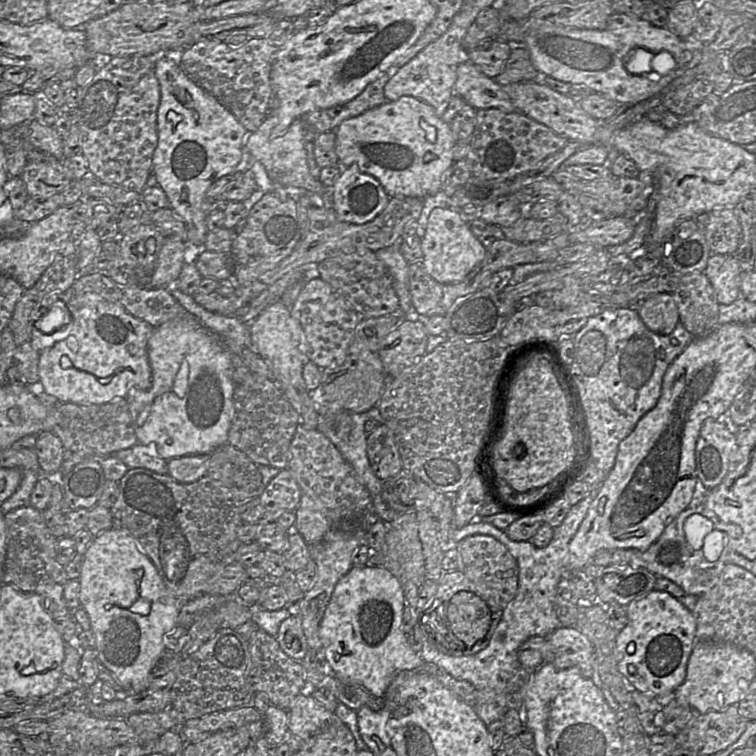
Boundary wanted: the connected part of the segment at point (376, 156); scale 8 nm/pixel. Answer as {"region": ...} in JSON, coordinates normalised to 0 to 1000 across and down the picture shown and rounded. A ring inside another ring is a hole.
{"region":[[[532,127],[475,153],[456,157],[443,172],[443,200],[452,221],[472,218],[474,224],[497,235],[515,261],[537,259],[563,262],[582,254],[587,228],[602,213],[599,196],[604,187],[595,164],[575,151],[574,143],[545,127]]]}

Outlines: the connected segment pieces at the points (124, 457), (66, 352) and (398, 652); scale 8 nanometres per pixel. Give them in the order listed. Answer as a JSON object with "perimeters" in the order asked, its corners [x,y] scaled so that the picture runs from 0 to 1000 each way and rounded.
{"perimeters":[[[[181,586],[147,602],[159,607],[171,620],[193,619],[209,627],[222,627],[222,610],[209,603],[205,586],[197,590]]],[[[98,386],[89,405],[93,415],[93,442],[70,459],[52,468],[52,504],[44,512],[71,524],[81,533],[134,536],[163,528],[175,512],[196,516],[201,493],[194,467],[194,454],[204,434],[194,426],[171,415],[151,397],[126,386]]],[[[467,749],[444,772],[422,831],[437,889],[446,897],[467,898],[495,922],[507,923],[525,892],[556,884],[561,874],[545,860],[530,832],[534,804],[532,776],[513,754],[499,749]]]]}

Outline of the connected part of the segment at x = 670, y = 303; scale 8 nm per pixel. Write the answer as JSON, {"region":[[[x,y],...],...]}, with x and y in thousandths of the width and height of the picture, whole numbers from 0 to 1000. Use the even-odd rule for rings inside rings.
{"region":[[[869,388],[836,401],[853,431],[870,443],[886,442],[898,426],[896,403],[886,388]]]}

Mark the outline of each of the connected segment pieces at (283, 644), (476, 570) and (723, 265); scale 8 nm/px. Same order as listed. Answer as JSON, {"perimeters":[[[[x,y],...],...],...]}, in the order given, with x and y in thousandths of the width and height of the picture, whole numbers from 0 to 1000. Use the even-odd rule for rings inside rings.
{"perimeters":[[[[385,813],[374,820],[365,847],[378,866],[392,874],[399,874],[406,864],[406,845],[398,816]]],[[[626,708],[614,712],[603,721],[607,730],[607,755],[631,778],[631,784],[648,803],[651,811],[665,807],[680,792],[685,780],[687,751],[683,739],[672,725],[651,709]]],[[[940,336],[930,361],[940,374],[951,402],[964,403],[980,393],[980,354],[971,337]]]]}

